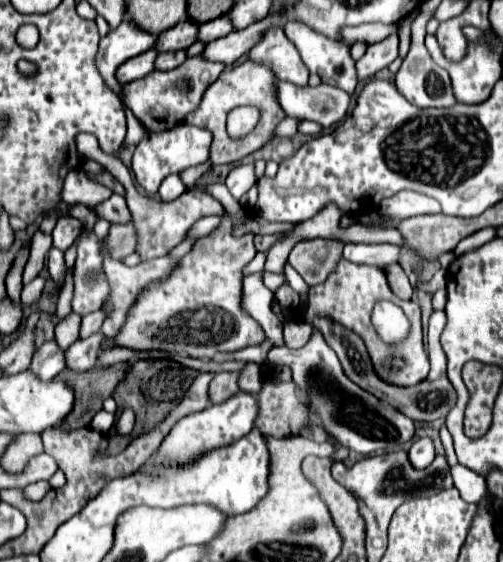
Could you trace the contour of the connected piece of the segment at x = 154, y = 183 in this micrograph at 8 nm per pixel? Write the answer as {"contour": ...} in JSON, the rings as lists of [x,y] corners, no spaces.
{"contour":[[[180,124],[178,128],[172,128],[168,132],[146,132],[142,142],[136,146],[134,158],[132,158],[132,170],[136,174],[138,184],[154,196],[158,192],[160,182],[168,174],[178,174],[190,166],[198,166],[208,162],[208,148],[212,144],[212,132],[206,128],[196,128],[188,124]]]}

